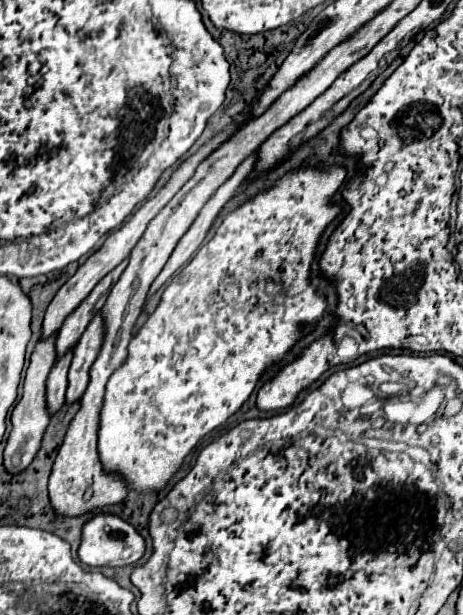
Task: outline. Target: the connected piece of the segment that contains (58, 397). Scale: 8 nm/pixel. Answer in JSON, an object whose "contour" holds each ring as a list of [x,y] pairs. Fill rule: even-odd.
{"contour":[[[70,350],[70,354],[64,354],[62,358],[56,360],[56,364],[54,364],[54,368],[52,368],[52,372],[46,380],[46,402],[48,402],[48,412],[50,414],[60,410],[62,404],[64,404],[70,362],[72,362],[72,350]]]}

